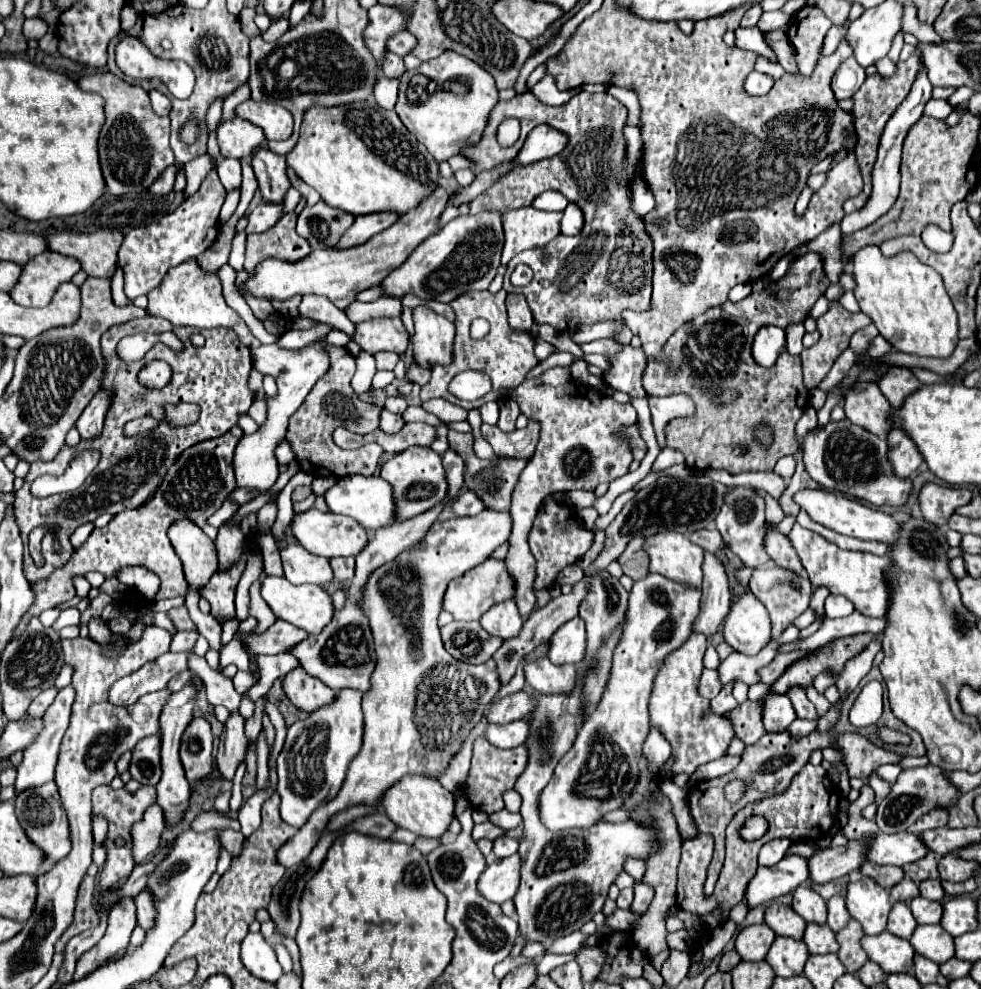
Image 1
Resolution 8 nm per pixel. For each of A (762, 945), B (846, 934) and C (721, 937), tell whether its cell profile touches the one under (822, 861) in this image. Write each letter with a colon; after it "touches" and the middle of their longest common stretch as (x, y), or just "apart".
A: apart
B: apart
C: apart

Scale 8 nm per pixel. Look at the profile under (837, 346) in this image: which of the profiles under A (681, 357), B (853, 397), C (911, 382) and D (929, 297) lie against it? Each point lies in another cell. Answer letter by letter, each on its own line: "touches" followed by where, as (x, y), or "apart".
A: touches (802, 373)
B: apart
C: apart
D: touches (867, 316)

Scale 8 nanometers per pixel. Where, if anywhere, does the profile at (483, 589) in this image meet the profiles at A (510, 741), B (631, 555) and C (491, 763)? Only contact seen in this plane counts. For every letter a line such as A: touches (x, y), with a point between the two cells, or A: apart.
A: apart
B: apart
C: apart

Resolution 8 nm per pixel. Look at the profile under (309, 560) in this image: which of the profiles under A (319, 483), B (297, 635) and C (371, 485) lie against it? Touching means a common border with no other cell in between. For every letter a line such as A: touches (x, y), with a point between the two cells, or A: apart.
A: apart
B: apart
C: apart

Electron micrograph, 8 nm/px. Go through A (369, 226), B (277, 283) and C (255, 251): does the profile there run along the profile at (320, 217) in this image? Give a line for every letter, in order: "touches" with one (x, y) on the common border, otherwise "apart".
A: touches (345, 231)
B: touches (323, 248)
C: touches (300, 234)

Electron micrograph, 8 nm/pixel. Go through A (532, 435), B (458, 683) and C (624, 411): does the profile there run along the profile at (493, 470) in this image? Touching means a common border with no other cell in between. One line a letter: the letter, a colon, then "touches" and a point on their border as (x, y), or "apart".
A: touches (511, 456)
B: touches (496, 510)
C: touches (516, 484)

